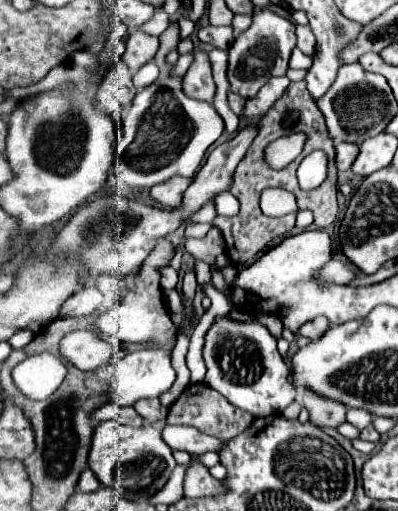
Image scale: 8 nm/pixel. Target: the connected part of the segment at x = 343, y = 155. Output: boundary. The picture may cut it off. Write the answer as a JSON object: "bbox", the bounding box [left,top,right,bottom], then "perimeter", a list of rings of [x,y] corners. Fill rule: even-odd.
{"bbox":[336,143,360,171],"perimeter":[[[336,143],[336,165],[338,171],[348,171],[356,161],[360,147],[356,143]]]}

